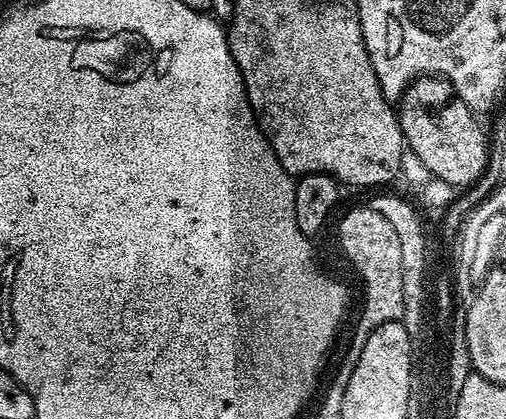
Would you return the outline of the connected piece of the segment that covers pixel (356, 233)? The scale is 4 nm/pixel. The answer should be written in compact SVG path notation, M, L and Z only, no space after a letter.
M369 210L350 212L338 224L338 240L342 243L343 254L350 259L351 266L358 271L366 287L366 301L362 304L362 314L366 317L365 331L369 333L376 330L376 326L384 326L384 322L401 320L404 314L404 277L400 243L388 219Z

